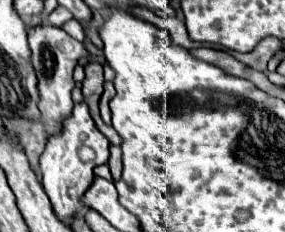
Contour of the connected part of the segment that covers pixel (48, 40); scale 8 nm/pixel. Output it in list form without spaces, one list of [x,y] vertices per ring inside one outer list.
[[[46,22],[28,28],[28,42],[32,50],[32,64],[36,66],[36,76],[38,76],[40,112],[44,118],[44,126],[48,134],[56,134],[62,128],[64,118],[70,116],[70,110],[72,110],[72,98],[70,98],[70,92],[74,88],[72,70],[76,62],[80,58],[90,56],[90,52],[84,48],[82,42],[72,38],[64,28],[50,26]]]

